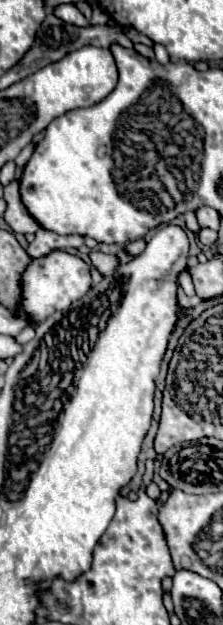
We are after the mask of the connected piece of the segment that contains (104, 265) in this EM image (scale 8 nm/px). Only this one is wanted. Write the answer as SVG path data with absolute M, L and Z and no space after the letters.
M92 250L92 252L90 252L90 260L92 260L92 264L100 270L100 274L112 274L112 272L116 270L116 266L118 266L116 256L104 254L104 252L100 252L100 250Z

